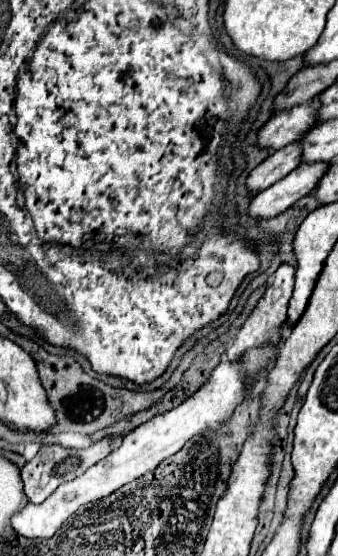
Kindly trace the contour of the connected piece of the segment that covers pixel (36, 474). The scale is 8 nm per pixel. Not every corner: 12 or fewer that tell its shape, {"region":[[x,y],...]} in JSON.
{"region":[[122,436],[88,448],[42,446],[24,464],[24,494],[44,502],[108,456]]}

